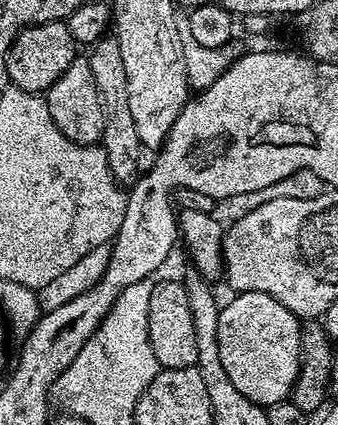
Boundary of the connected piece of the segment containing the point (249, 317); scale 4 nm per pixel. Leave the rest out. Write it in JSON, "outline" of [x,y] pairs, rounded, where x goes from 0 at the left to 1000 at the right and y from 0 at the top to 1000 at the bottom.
{"outline":[[[707,687],[654,718],[645,739],[645,812],[651,814],[651,854],[675,892],[746,946],[778,955],[825,951],[867,925],[870,901],[888,871],[888,776],[893,753],[852,729],[852,720],[828,720],[817,701],[778,687]]]}

